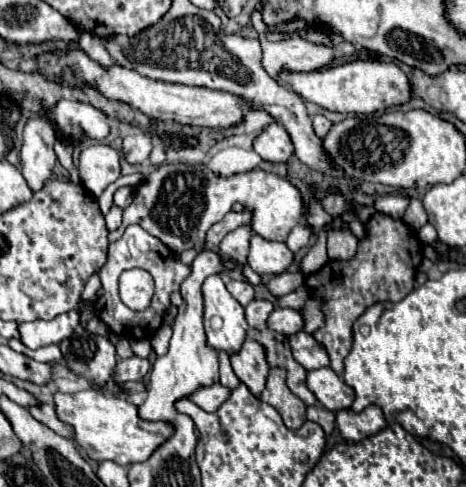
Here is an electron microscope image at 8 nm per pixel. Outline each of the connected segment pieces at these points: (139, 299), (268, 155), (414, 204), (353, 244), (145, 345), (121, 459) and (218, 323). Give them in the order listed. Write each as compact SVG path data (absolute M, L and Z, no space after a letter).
M143 269L124 271L119 277L119 295L129 308L144 311L155 294L154 280Z
M271 122L253 140L253 150L267 162L287 162L293 156L293 142L281 124Z
M415 198L409 200L409 206L407 206L405 214L403 214L403 220L405 220L409 226L413 226L415 230L421 228L421 226L427 222L427 216L425 216L425 210L423 210L421 200L415 200Z
M333 228L327 232L327 252L331 260L347 260L357 250L357 236L347 228Z
M137 338L131 340L131 350L133 350L133 354L139 356L139 358L147 358L147 356L153 352L149 340L137 340Z
M81 390L73 394L55 393L57 418L73 428L73 442L97 462L113 460L121 466L145 462L157 446L161 446L173 428L165 422L145 422L137 416L137 408L119 396L105 396L99 390Z
M213 274L203 282L203 298L207 302L205 332L207 332L209 346L213 346L215 350L227 350L229 354L237 352L237 348L241 348L247 334L247 320L245 320L243 306L227 292L221 274Z

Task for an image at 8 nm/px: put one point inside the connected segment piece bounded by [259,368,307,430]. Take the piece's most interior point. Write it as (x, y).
(276, 394)

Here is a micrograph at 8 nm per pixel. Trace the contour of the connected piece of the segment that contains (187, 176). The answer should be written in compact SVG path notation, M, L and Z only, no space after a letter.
M161 164L135 188L133 202L123 210L123 222L109 234L109 240L119 240L129 224L139 224L173 250L201 250L205 248L205 232L219 222L235 202L251 212L251 228L267 240L285 242L291 228L303 218L301 192L287 178L277 174L251 170L233 176L217 176L203 164Z

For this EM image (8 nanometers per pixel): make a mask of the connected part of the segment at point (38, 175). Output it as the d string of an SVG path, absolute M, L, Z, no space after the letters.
M41 108L39 114L31 116L25 122L21 146L21 172L31 190L41 188L53 174L53 166L57 162L53 150L55 140L55 126L45 108Z

